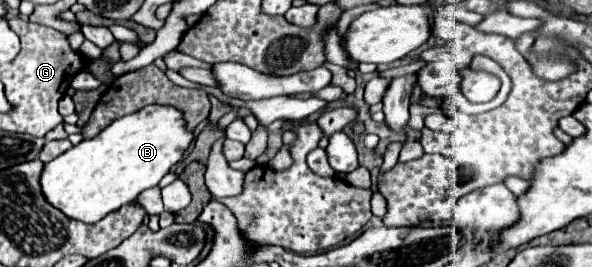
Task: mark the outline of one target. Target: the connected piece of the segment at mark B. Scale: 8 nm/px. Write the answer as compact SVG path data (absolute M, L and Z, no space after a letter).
M149 105L113 121L97 137L83 139L47 163L41 175L41 187L47 201L67 217L97 223L107 213L135 201L141 191L159 185L171 167L183 159L183 153L193 141L195 133L187 129L183 111L171 105Z

